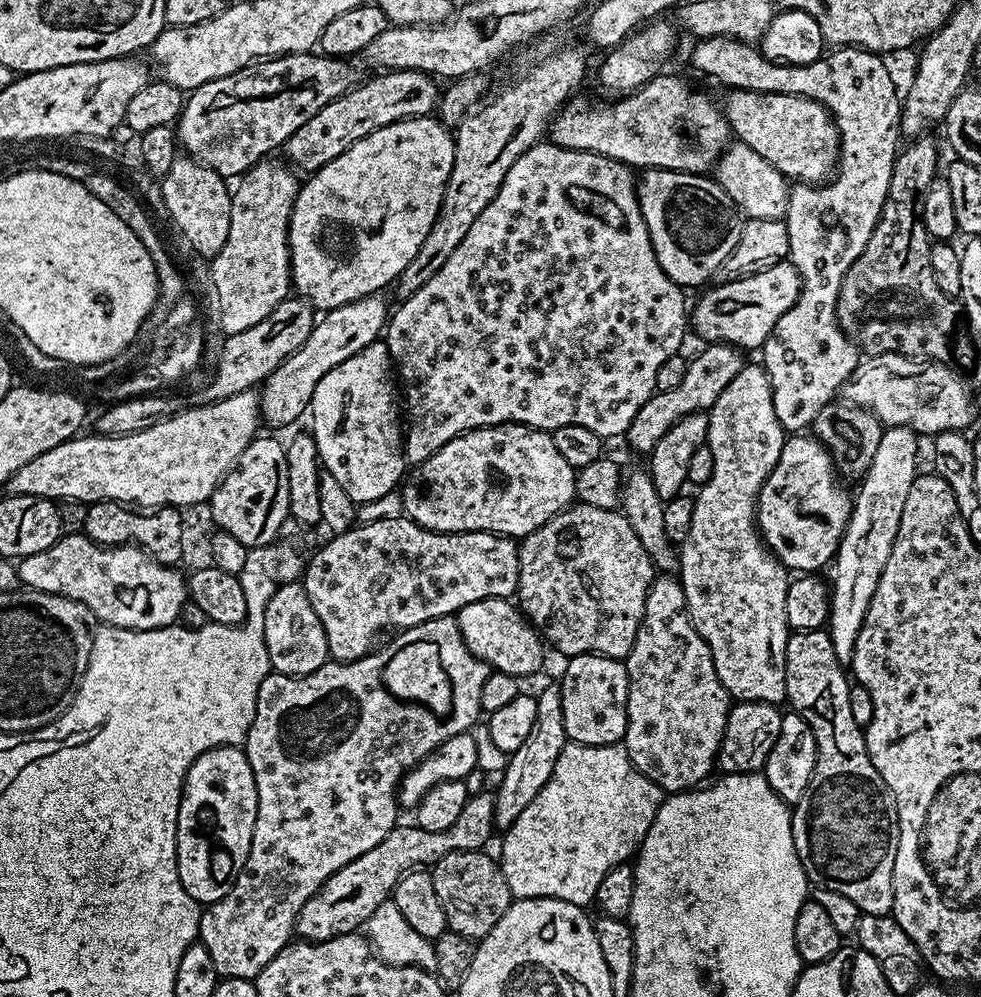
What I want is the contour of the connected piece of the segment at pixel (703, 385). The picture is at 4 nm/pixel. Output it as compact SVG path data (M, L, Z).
M709 343L704 348L695 359L689 361L686 375L679 386L674 390L653 393L630 422L624 440L632 449L642 453L642 456L652 452L659 439L666 434L674 422L692 412L709 411L726 386L741 372L744 358L741 358L743 355L738 348L733 345L714 343Z

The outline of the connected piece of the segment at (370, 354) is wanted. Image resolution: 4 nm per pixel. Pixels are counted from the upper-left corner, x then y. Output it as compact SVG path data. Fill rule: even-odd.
M377 342L366 346L358 354L354 354L354 358L346 358L346 362L342 362L338 366L334 366L334 370L330 370L318 382L318 386L312 395L312 402L310 405L310 417L312 416L312 429L310 435L316 442L316 449L320 455L320 462L323 471L329 472L332 477L338 481L338 486L342 486L342 490L346 490L346 494L350 494L350 498L357 504L357 506L367 506L374 503L375 500L380 500L385 494L393 491L405 479L406 461L404 458L404 449L402 447L402 408L396 405L396 396L398 400L398 384L394 379L394 365L392 362L392 355L388 353L387 343Z

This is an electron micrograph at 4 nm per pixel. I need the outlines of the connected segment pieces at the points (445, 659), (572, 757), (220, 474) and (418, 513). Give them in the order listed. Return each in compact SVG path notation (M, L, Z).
M439 616L413 628L403 629L385 648L378 648L356 660L327 662L320 669L305 676L285 676L273 671L265 678L258 690L252 725L242 745L246 758L250 762L250 770L254 774L254 782L258 790L258 814L254 822L250 854L242 870L236 876L236 881L233 882L230 891L218 902L207 905L200 914L198 940L210 952L210 959L214 962L217 977L255 981L257 974L293 939L298 914L311 896L338 869L349 864L354 858L366 854L366 850L374 850L374 846L378 846L378 842L382 842L382 838L386 838L386 834L390 834L390 830L397 827L397 792L404 773L421 764L442 742L446 742L454 734L469 731L473 727L471 724L476 719L481 719L482 682L486 682L490 668L489 665L472 656L471 650L467 648L459 632L455 616Z
M623 743L565 744L562 754L558 754L558 762L554 762L550 782L546 782L534 802L518 814L514 826L503 833L504 845L500 848L498 863L513 897L518 900L541 900L545 896L581 906L591 905L608 871L637 855L661 803L662 789L633 766Z
M252 390L230 398L204 402L202 406L185 407L159 420L146 430L125 436L77 435L71 440L38 454L22 470L8 479L7 491L14 496L42 496L45 500L63 502L78 500L81 504L97 504L100 500L115 500L117 504L139 506L148 510L153 507L183 508L211 499L213 490L224 479L226 473L235 467L242 450L255 439L260 427L259 395Z
M493 424L486 428L474 428L470 432L464 432L461 436L456 436L450 442L446 442L446 446L442 446L433 456L415 465L413 472L416 473L413 476L411 473L407 477L403 485L405 488L402 488L404 512L409 520L421 524L431 532L495 532L501 536L523 538L530 535L538 526L545 524L550 518L554 518L559 512L564 511L577 499L577 469L572 468L570 462L566 462L566 458L562 458L562 454L558 452L558 446L554 444L547 431L530 428L526 424Z

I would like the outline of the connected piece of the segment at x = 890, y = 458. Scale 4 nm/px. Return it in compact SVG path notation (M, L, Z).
M885 427L874 462L870 462L870 470L859 481L860 489L854 492L852 513L830 565L832 580L826 631L834 654L845 666L851 665L854 642L862 630L866 610L870 610L878 578L882 578L882 570L890 558L890 550L894 550L894 538L902 522L902 509L906 506L910 486L918 475L916 440L917 433L910 428Z

